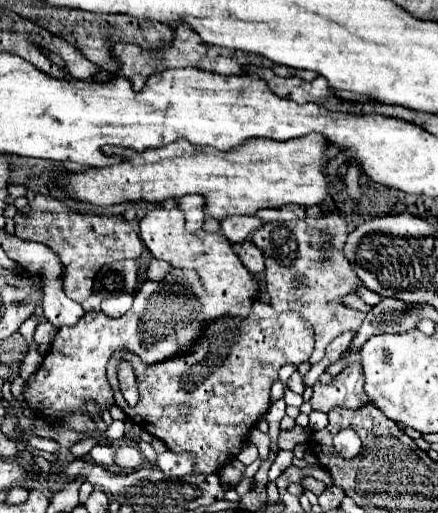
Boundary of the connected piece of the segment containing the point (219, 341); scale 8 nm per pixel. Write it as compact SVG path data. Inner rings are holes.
M256 300L254 304L252 304L252 314L250 314L250 318L246 318L246 320L242 320L242 322L232 322L230 318L226 318L228 322L212 322L206 330L204 330L204 334L202 334L202 338L194 344L194 348L192 348L192 352L190 354L182 354L182 356L178 356L178 358L172 358L170 362L162 362L162 364L158 364L158 366L142 366L142 362L138 362L138 356L134 356L134 354L130 354L130 352L118 352L118 354L114 354L112 358L110 358L110 362L108 362L108 382L110 382L110 386L112 386L112 390L114 390L114 402L116 402L116 406L120 406L122 410L124 410L124 414L134 422L134 424L138 424L144 432L148 432L148 434L152 434L152 436L156 436L158 440L162 440L172 452L190 452L192 456L194 456L194 472L192 474L216 474L216 472L220 472L230 460L234 460L236 456L238 456L238 452L242 450L242 446L248 442L248 432L250 432L250 428L254 428L256 426L256 422L268 412L268 408L270 408L270 386L278 380L278 370L284 366L284 364L294 364L294 366L298 366L298 364L302 364L302 362L306 362L308 358L310 358L310 354L312 354L312 350L314 350L314 330L312 330L312 326L304 320L304 318L300 318L298 314L294 314L294 312L276 312L270 304L264 304L264 302L260 302L260 300ZM122 360L128 360L130 362L130 366L134 368L134 374L136 374L136 382L138 382L138 394L140 394L140 398L138 398L138 404L136 404L136 408L130 408L128 404L126 404L126 400L124 400L124 396L122 396L122 392L120 392L120 386L118 386L118 364L122 362Z

